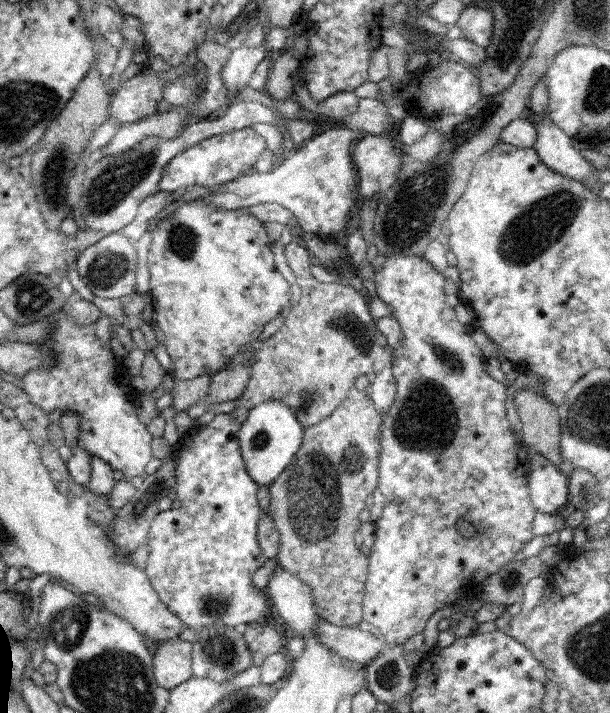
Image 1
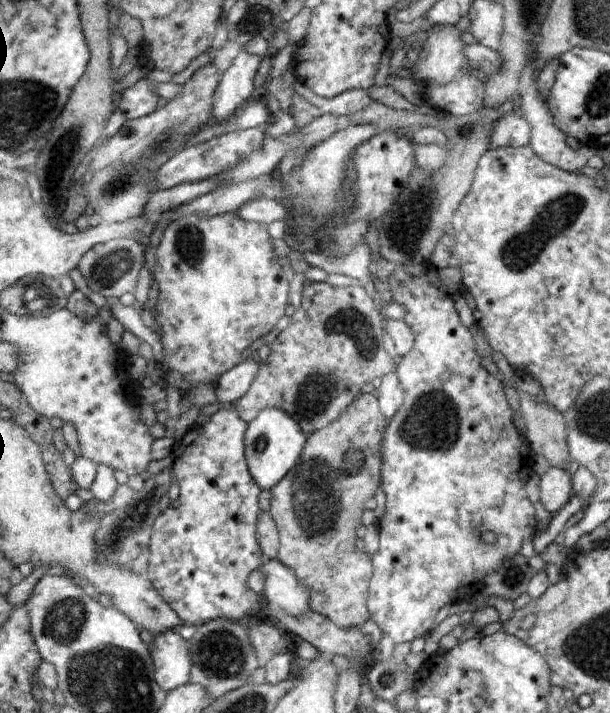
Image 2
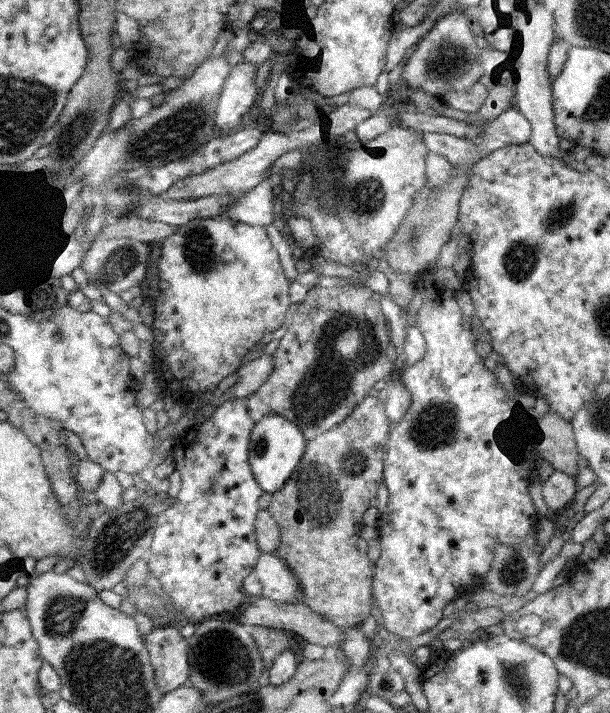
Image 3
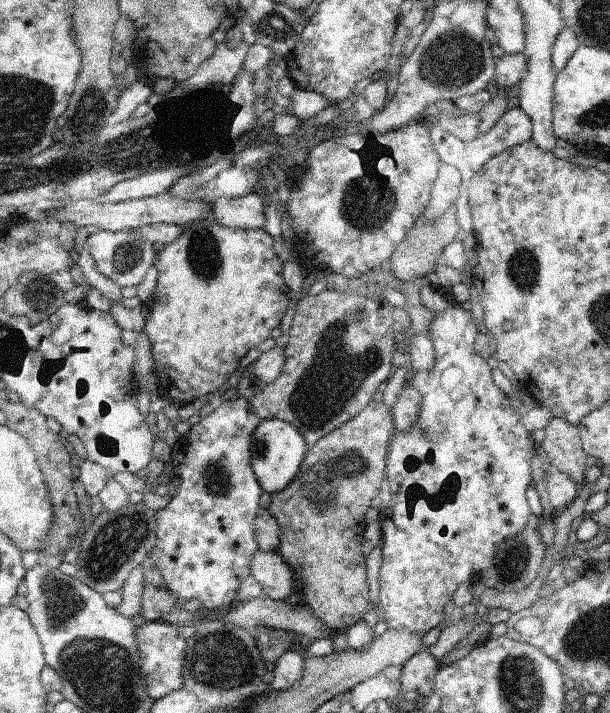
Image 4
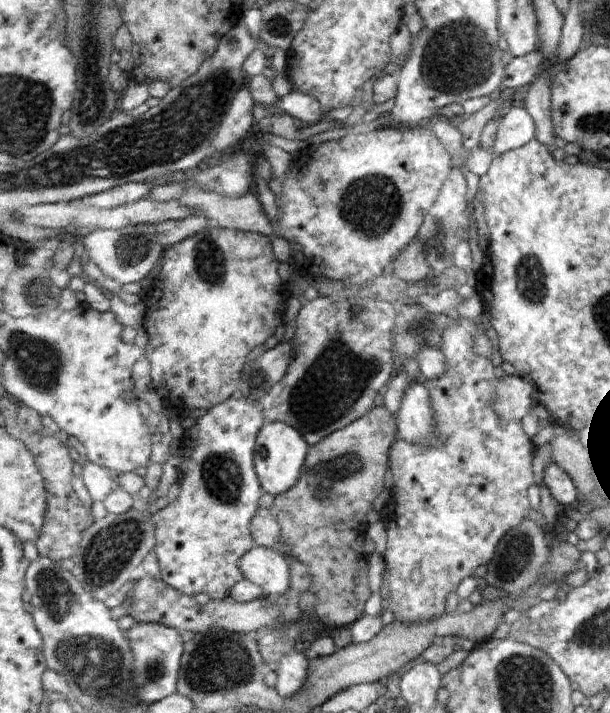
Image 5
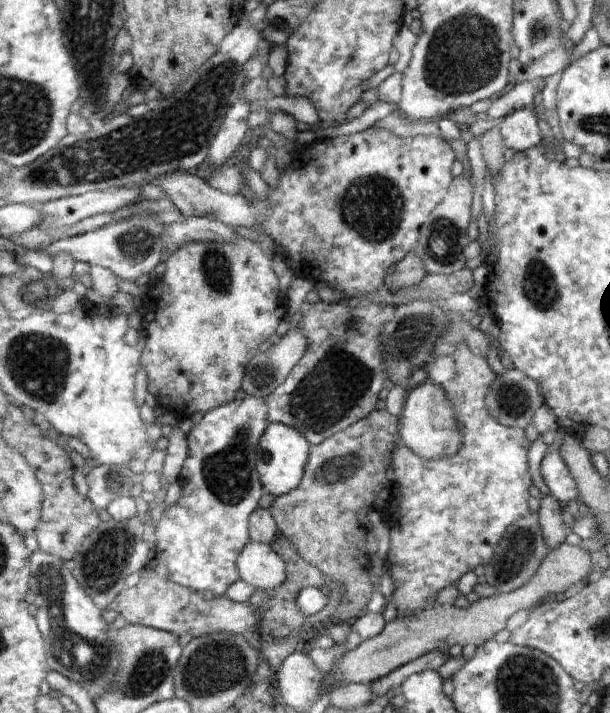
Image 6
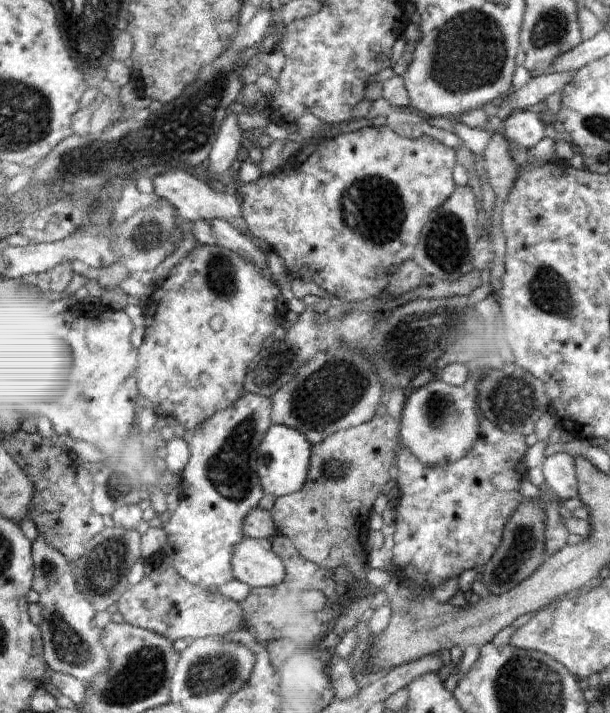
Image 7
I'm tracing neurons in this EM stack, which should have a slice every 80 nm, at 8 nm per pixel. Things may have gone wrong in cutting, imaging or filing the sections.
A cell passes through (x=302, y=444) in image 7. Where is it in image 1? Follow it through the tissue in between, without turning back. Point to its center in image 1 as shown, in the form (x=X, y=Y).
(x=271, y=436)

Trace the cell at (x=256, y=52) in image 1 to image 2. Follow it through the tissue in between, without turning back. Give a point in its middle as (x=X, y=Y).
(x=236, y=85)

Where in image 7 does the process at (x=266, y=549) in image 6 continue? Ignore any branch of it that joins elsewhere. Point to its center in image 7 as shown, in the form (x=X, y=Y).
(x=254, y=563)

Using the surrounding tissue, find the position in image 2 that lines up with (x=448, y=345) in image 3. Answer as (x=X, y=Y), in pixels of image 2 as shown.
(x=448, y=345)

